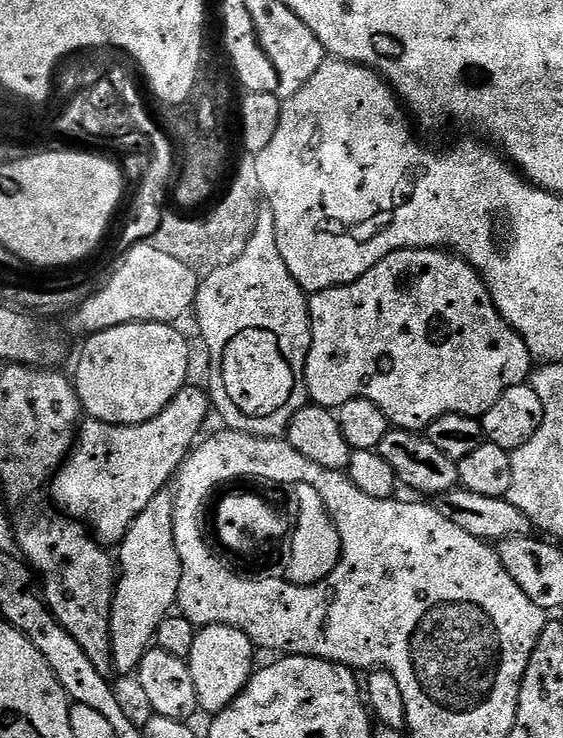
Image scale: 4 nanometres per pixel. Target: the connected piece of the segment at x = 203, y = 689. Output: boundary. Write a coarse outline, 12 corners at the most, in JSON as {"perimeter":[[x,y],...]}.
{"perimeter":[[197,631],[187,661],[201,713],[218,713],[254,671],[252,640]]}

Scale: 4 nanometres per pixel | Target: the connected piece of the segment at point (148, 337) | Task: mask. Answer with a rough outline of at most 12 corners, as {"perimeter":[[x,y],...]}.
{"perimeter":[[171,324],[87,337],[80,407],[150,422],[188,384],[188,337]]}

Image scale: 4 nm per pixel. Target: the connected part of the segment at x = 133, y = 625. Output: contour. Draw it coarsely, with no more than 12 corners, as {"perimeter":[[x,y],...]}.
{"perimeter":[[171,491],[118,545],[112,667],[135,673],[177,607]]}

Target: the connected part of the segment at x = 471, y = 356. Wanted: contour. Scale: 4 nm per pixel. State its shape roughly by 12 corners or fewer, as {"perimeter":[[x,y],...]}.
{"perimeter":[[391,252],[308,302],[309,401],[482,418],[534,368],[480,273]]}

